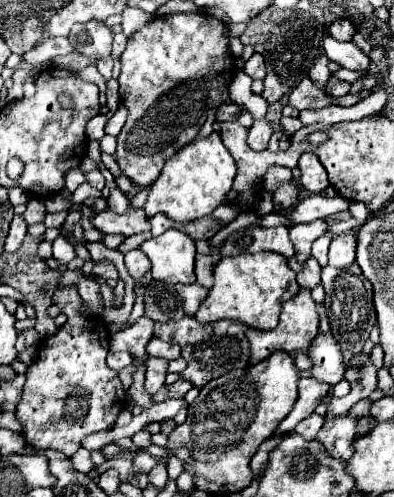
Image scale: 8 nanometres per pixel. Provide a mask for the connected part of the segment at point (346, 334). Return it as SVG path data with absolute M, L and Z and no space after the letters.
M351 264L349 268L333 268L325 266L321 274L321 282L325 288L325 310L327 318L331 322L331 334L341 346L341 350L359 354L363 350L363 344L369 340L369 332L375 326L375 308L373 308L373 288L371 282L363 276L361 268L357 264Z

